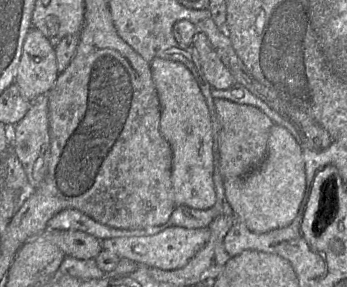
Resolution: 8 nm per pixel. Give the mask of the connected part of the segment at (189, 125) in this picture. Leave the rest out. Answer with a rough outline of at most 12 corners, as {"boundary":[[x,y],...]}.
{"boundary":[[184,64],[150,66],[175,206],[215,204],[212,127]]}

